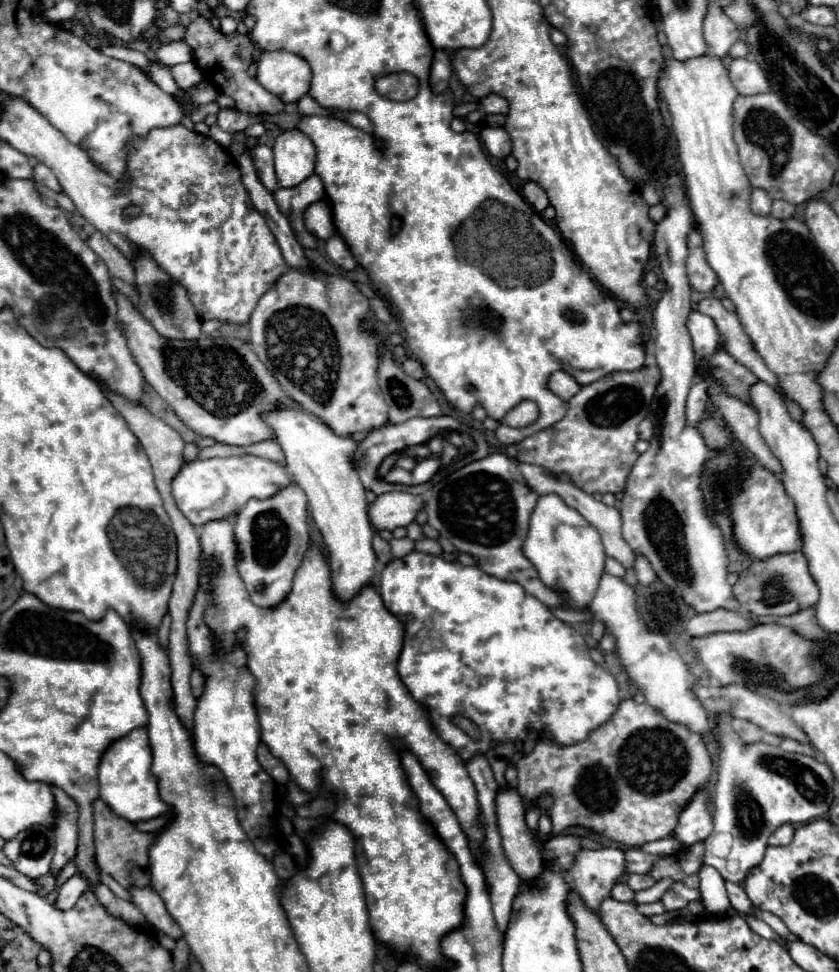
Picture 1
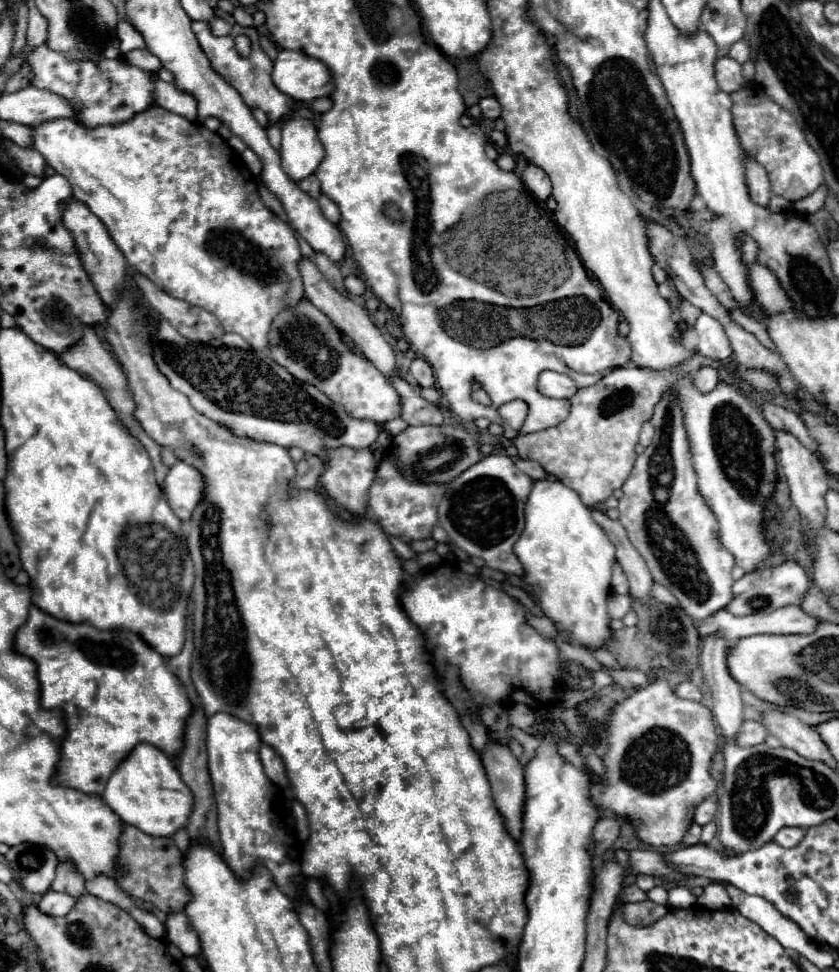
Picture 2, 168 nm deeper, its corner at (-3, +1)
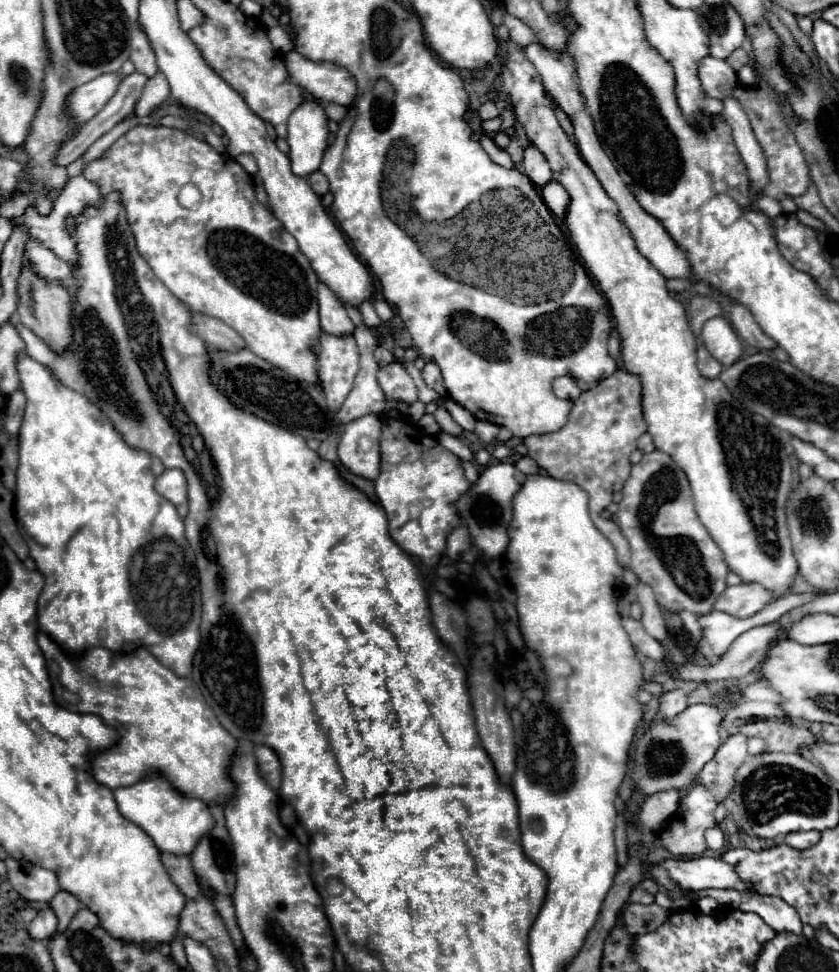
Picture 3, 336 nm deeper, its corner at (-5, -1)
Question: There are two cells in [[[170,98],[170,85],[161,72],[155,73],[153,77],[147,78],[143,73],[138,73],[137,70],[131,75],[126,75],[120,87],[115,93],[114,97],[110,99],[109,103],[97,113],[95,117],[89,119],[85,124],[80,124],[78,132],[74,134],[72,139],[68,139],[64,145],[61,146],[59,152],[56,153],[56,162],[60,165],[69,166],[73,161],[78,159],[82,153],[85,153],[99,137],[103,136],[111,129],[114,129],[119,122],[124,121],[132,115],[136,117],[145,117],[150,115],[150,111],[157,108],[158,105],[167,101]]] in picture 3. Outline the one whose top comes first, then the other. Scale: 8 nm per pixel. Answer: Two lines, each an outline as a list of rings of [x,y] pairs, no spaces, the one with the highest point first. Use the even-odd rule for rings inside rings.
[[[137,70],[131,75],[124,76],[117,93],[101,109],[101,112],[85,124],[80,124],[74,137],[61,146],[59,152],[56,153],[56,162],[69,166],[104,133],[114,129],[125,118],[132,116],[147,81],[147,76],[138,73]]]
[[[161,72],[155,73],[153,77],[148,78],[141,98],[137,100],[133,115],[136,117],[145,117],[150,115],[150,111],[157,108],[158,105],[170,98],[170,85]]]

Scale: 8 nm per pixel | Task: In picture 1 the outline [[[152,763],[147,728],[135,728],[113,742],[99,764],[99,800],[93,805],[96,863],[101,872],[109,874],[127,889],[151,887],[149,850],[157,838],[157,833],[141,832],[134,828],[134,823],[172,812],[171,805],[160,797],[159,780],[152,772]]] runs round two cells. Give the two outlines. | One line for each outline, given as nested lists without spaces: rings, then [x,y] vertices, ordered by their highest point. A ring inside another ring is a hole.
[[[135,728],[116,740],[104,752],[99,764],[99,799],[120,818],[128,822],[144,822],[172,812],[172,807],[160,797],[159,780],[152,772],[153,753],[147,728]]]
[[[102,799],[94,802],[93,818],[95,857],[101,872],[109,874],[127,889],[151,887],[149,850],[156,842],[157,833],[141,832],[134,828],[134,823],[117,816]]]

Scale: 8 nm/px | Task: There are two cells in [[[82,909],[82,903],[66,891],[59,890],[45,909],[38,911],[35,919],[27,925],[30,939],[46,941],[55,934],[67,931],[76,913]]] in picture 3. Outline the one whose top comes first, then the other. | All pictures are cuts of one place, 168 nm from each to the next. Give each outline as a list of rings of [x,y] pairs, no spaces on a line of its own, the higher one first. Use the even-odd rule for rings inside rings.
[[[63,890],[58,891],[52,901],[48,903],[48,906],[52,909],[54,916],[57,916],[57,935],[61,935],[67,931],[73,917],[82,909],[82,903],[79,899]]]
[[[47,905],[45,909],[38,911],[35,919],[27,925],[27,930],[30,939],[46,941],[56,934],[57,925],[57,916],[54,916],[52,909]]]

